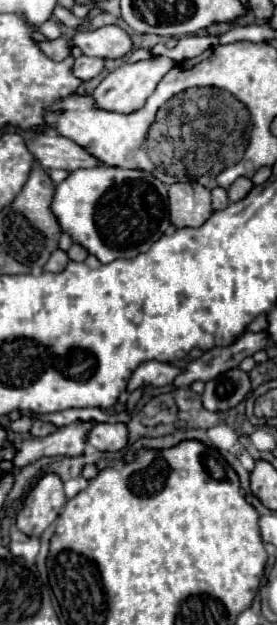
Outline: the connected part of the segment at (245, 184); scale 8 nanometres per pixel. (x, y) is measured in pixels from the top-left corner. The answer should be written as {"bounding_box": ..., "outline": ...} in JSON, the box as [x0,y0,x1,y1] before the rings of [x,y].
{"bounding_box":[227,176,253,202],"outline":[[[245,176],[237,178],[237,180],[229,186],[229,190],[227,190],[229,200],[231,200],[231,202],[237,202],[237,200],[245,198],[245,196],[247,196],[247,192],[249,192],[251,188],[253,188],[253,182],[251,182],[249,178],[245,178]]]}

